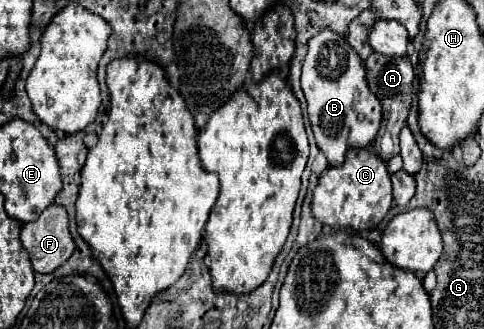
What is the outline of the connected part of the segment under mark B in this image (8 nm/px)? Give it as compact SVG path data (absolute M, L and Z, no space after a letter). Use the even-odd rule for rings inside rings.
M325 29L317 33L307 47L301 87L309 105L309 121L317 147L327 155L329 165L339 165L349 147L367 147L373 141L381 125L381 103L373 97L369 81L365 81L365 65L345 37Z

